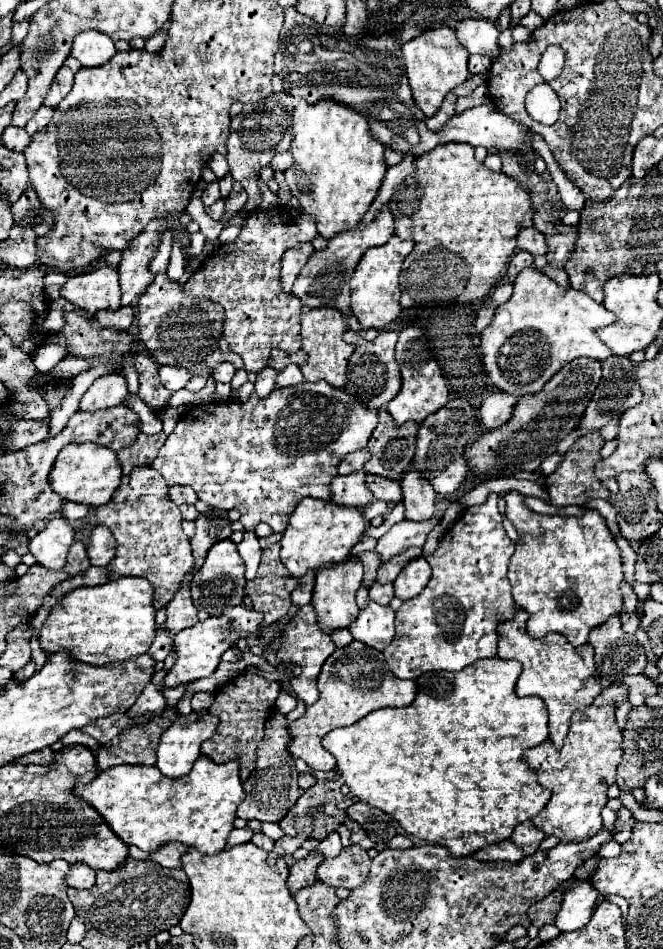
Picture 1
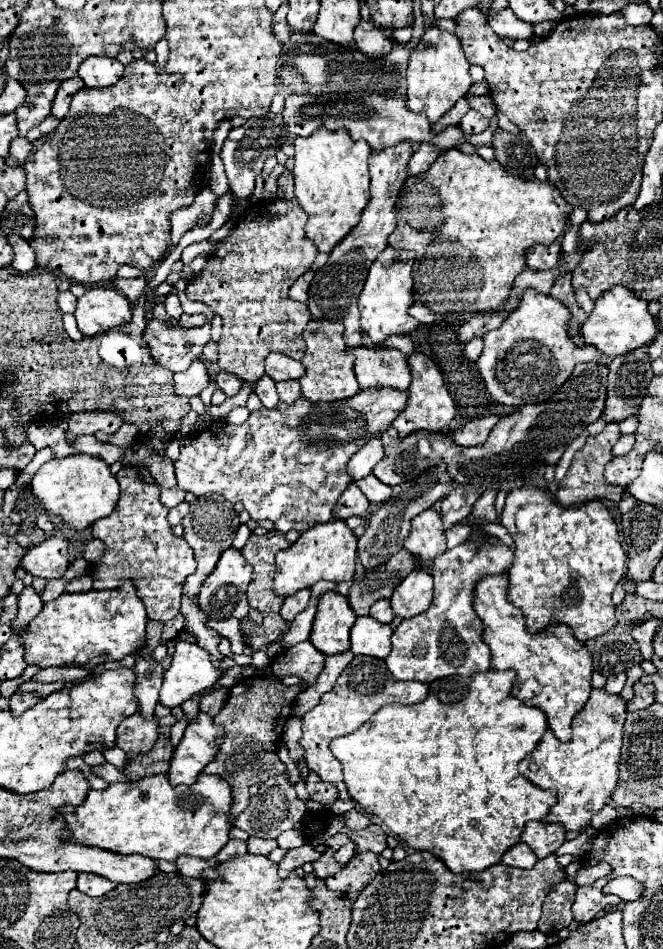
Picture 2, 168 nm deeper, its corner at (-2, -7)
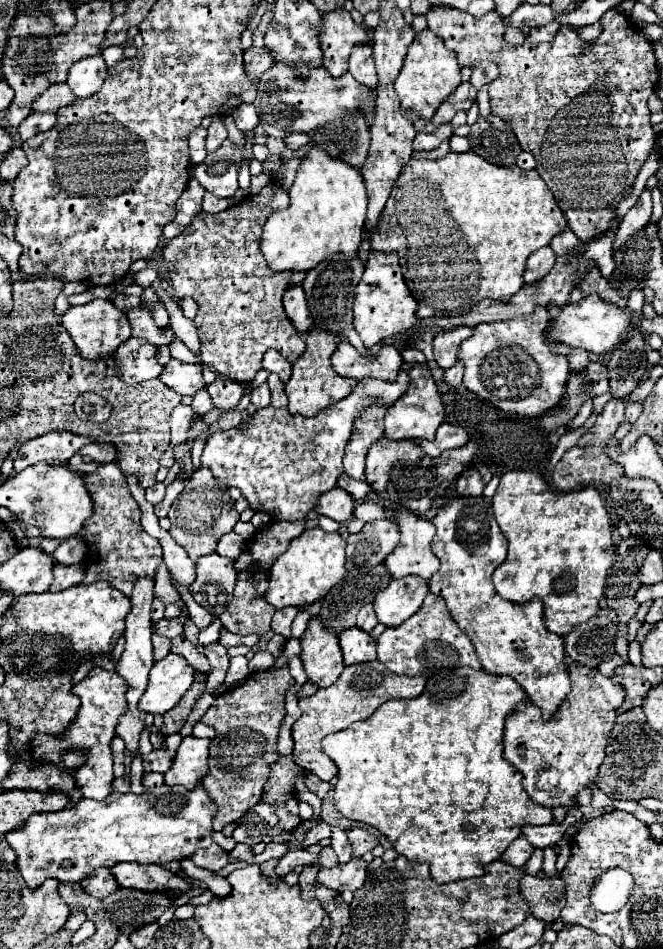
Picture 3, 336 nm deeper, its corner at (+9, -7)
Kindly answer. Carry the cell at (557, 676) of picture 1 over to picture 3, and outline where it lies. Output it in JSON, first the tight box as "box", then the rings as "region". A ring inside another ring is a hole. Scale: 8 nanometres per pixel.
{"box":[429,497,571,721],"region":[[[453,497],[445,503],[445,507],[441,507],[441,511],[435,513],[431,523],[437,529],[433,539],[433,551],[441,561],[439,571],[429,579],[431,593],[447,601],[447,609],[451,617],[471,637],[483,669],[493,675],[509,675],[511,679],[515,679],[521,685],[521,689],[531,697],[531,701],[543,711],[543,719],[549,721],[571,691],[567,665],[563,661],[565,657],[563,639],[547,631],[547,627],[543,625],[543,603],[539,599],[531,599],[529,603],[519,605],[519,603],[509,603],[497,595],[491,583],[491,575],[503,563],[507,555],[507,539],[501,533],[499,525],[495,523],[491,499],[489,497],[477,497],[477,499]]]}

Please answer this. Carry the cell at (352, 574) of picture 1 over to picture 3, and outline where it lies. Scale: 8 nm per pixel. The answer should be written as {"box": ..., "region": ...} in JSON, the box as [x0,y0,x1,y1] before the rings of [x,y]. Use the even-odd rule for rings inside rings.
{"box":[301,617,345,687],"region":[[[317,617],[309,621],[301,637],[301,661],[309,681],[317,687],[333,685],[345,667],[339,637],[323,627]]]}

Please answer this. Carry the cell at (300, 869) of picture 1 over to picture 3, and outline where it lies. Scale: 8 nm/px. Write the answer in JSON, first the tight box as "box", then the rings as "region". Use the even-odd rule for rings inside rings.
{"box":[317,847,339,867],"region":[[[323,847],[323,849],[321,849],[317,865],[319,865],[319,867],[335,867],[335,865],[339,865],[337,855],[333,855],[333,849],[331,849],[331,847]]]}

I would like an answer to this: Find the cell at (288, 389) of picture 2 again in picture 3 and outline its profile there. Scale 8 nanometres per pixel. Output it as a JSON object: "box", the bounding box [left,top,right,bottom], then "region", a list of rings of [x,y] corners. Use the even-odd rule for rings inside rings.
{"box":[267,375,287,407],"region":[[[269,375],[267,385],[271,387],[271,405],[273,407],[287,407],[287,395],[283,391],[283,381],[277,375]]]}

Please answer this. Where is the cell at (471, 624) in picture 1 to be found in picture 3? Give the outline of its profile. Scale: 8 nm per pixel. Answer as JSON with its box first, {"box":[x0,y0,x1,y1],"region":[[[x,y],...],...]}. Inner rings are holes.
{"box":[377,593,481,675],"region":[[[429,593],[421,605],[421,609],[409,617],[401,627],[385,629],[377,639],[377,657],[389,671],[397,675],[433,675],[437,671],[451,671],[457,667],[473,667],[481,669],[481,661],[475,655],[475,647],[465,631],[451,619],[445,599]]]}

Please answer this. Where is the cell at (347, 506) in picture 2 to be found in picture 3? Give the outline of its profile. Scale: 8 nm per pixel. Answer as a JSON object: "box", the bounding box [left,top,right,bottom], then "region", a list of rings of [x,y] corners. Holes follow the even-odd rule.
{"box":[313,487,355,523],"region":[[[335,487],[321,495],[321,499],[313,511],[317,515],[325,515],[337,523],[343,523],[353,515],[353,509],[355,509],[355,503],[353,503],[353,499],[349,499],[347,491],[341,491],[339,487]]]}

